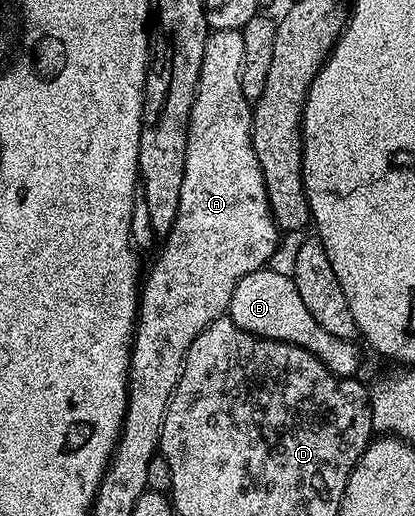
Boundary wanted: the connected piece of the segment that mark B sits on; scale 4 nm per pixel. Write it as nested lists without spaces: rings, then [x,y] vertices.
[[[263,268],[244,276],[240,284],[232,292],[232,300],[228,317],[241,330],[254,334],[258,338],[270,338],[273,342],[290,342],[293,346],[312,352],[338,378],[352,378],[359,372],[358,365],[362,358],[358,355],[355,344],[349,338],[332,336],[330,332],[316,324],[312,312],[308,312],[304,300],[300,300],[300,292],[296,288],[293,277]]]

